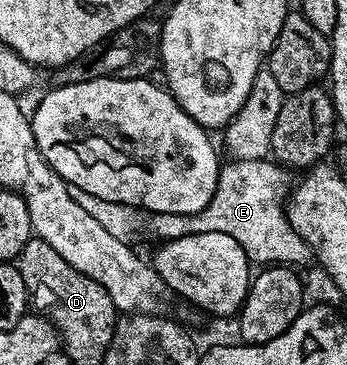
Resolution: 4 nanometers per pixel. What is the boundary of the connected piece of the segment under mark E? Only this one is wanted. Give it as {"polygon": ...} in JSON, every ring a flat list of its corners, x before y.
{"polygon":[[267,158,255,161,231,160,224,163,219,169,217,190,209,206,188,216,145,212,128,204,105,202,84,192,79,192,77,199,90,216,97,218,97,222,101,222,101,226,105,226,109,234,113,234,113,238,132,246,138,245,137,242,141,239,166,242,202,232,220,232,229,234,229,238,237,238,248,260,256,265,300,266,307,259,310,261,313,253,311,247,287,221,285,201,289,196,289,184,287,188,287,180,282,171,284,169,278,163]]}

